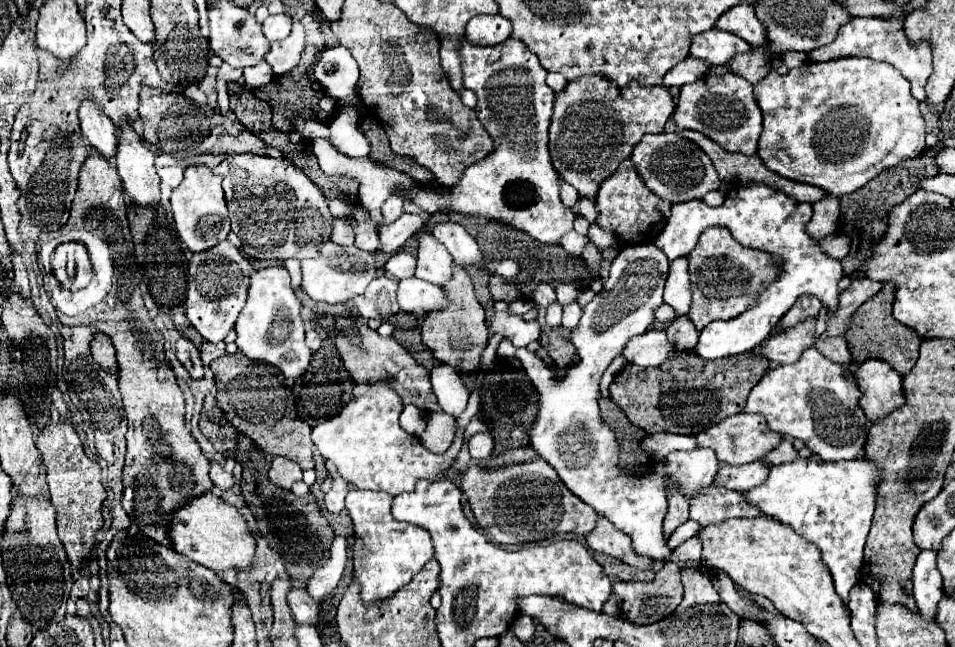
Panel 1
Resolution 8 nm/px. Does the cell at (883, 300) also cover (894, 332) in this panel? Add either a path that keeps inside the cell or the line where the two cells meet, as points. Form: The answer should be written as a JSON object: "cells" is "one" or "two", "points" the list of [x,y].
{"cells":"one","points":[[881,333]]}

